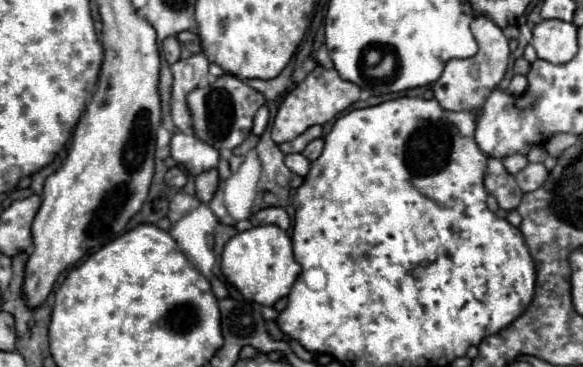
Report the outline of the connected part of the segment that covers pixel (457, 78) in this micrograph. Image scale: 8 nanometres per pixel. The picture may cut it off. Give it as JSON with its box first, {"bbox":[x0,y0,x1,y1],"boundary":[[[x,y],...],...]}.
{"bbox":[432,16,510,112],"boundary":[[[478,16],[472,22],[472,34],[480,46],[478,54],[472,58],[466,58],[466,60],[450,60],[446,64],[442,76],[432,84],[434,98],[446,110],[456,110],[456,112],[458,110],[476,110],[476,112],[480,112],[484,100],[504,78],[508,58],[510,58],[510,48],[508,48],[508,40],[502,34],[502,30],[490,18]]]}

